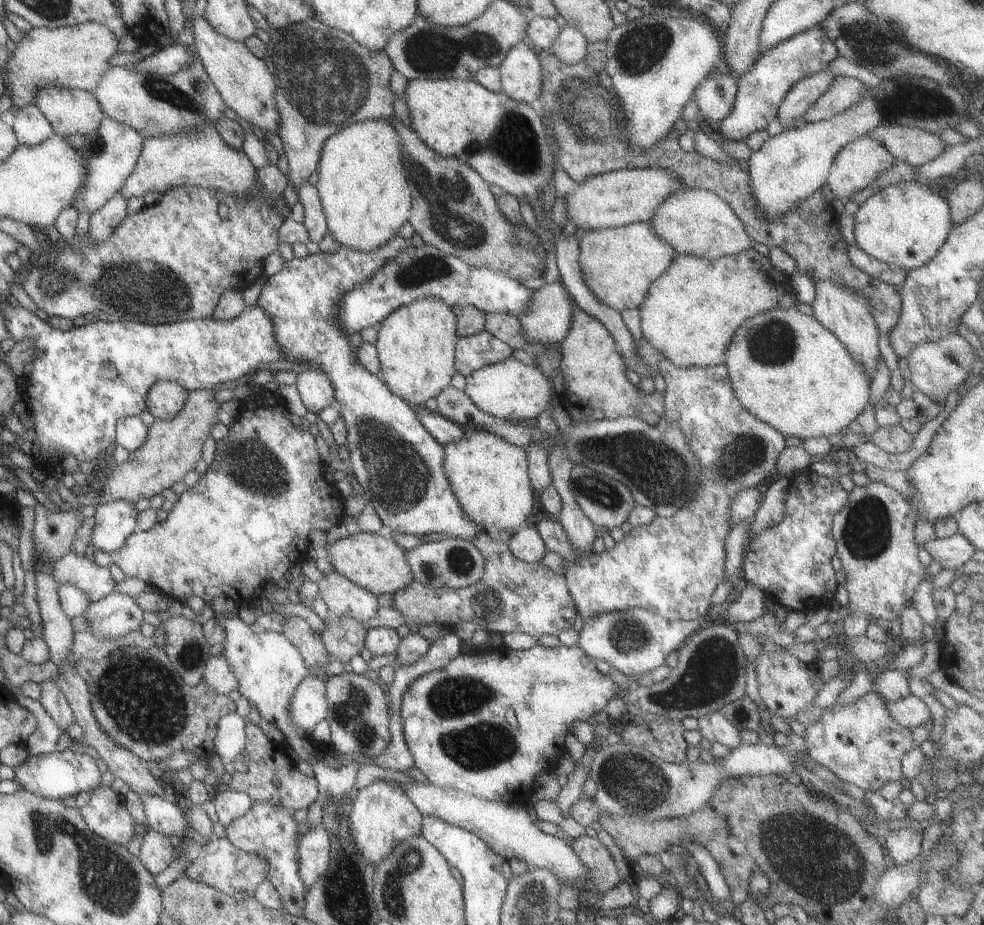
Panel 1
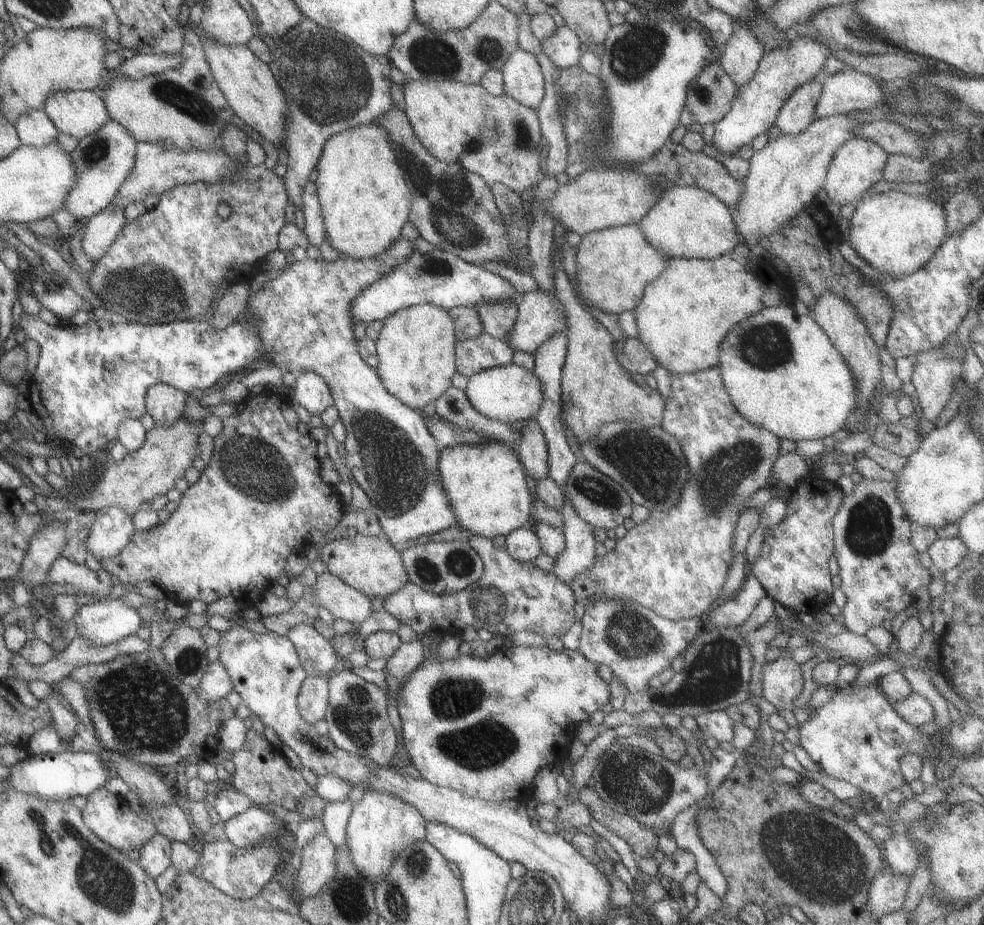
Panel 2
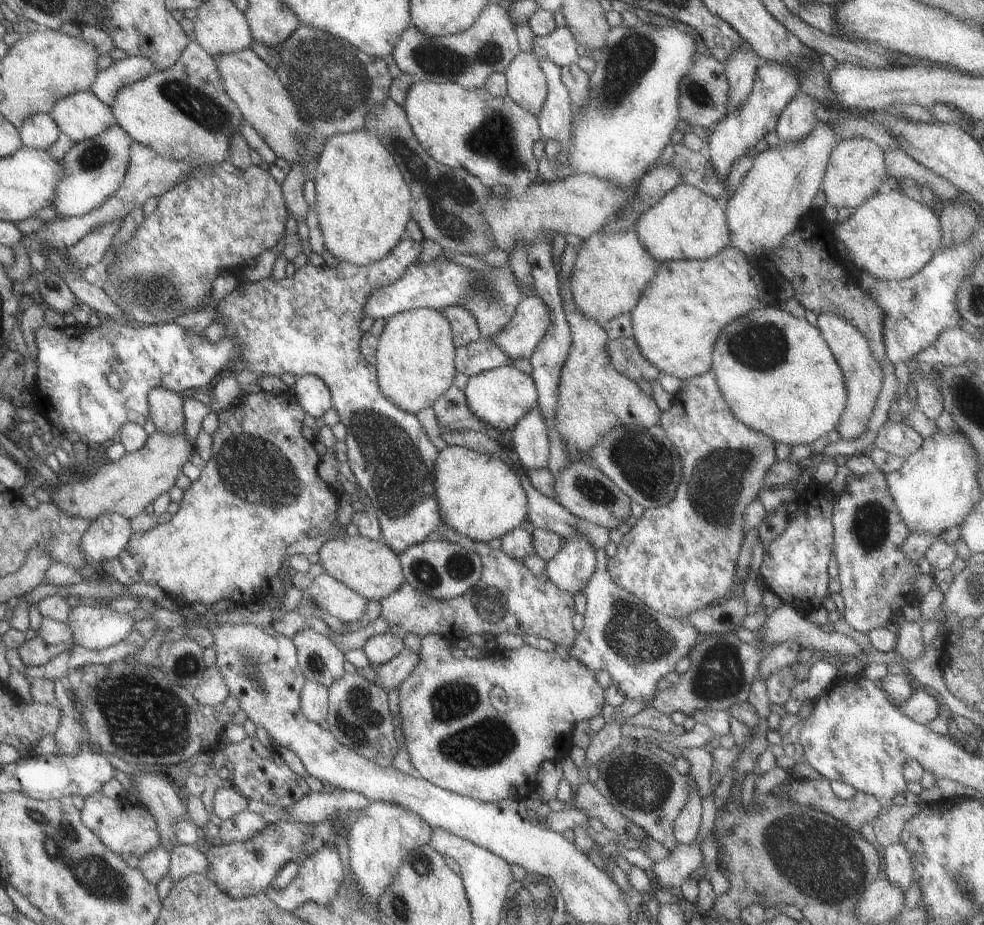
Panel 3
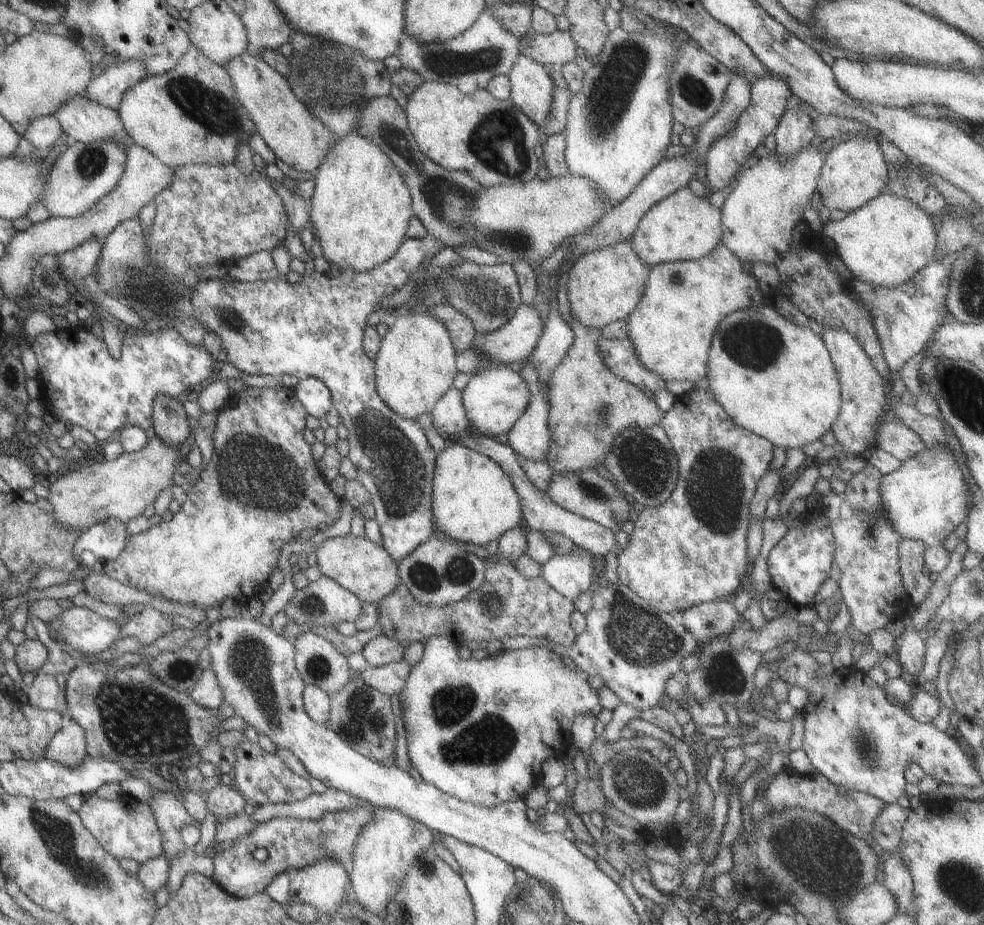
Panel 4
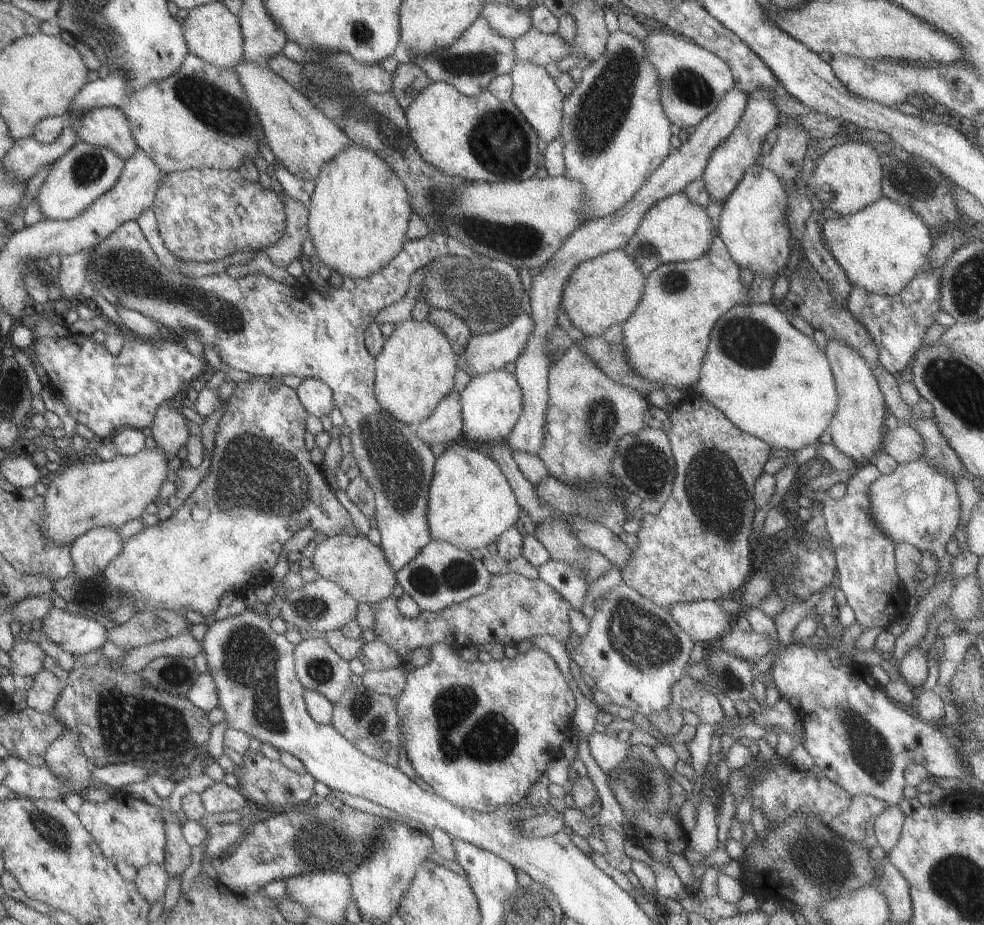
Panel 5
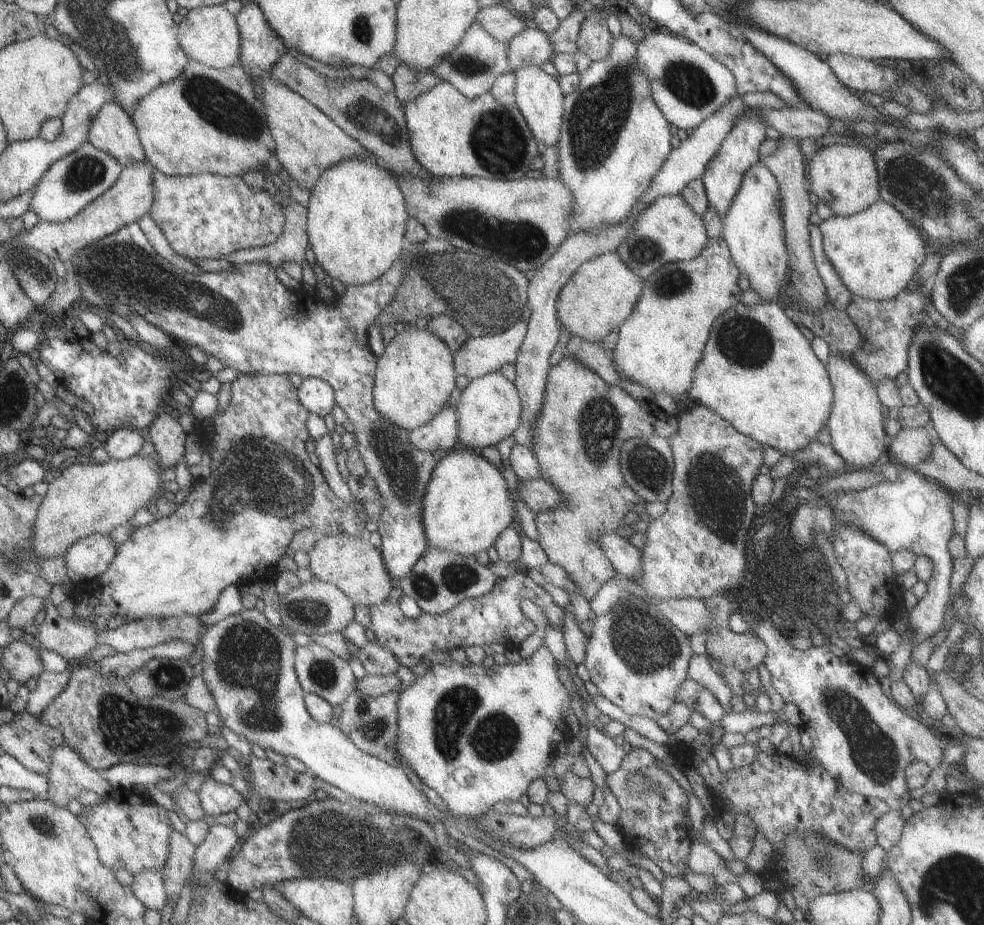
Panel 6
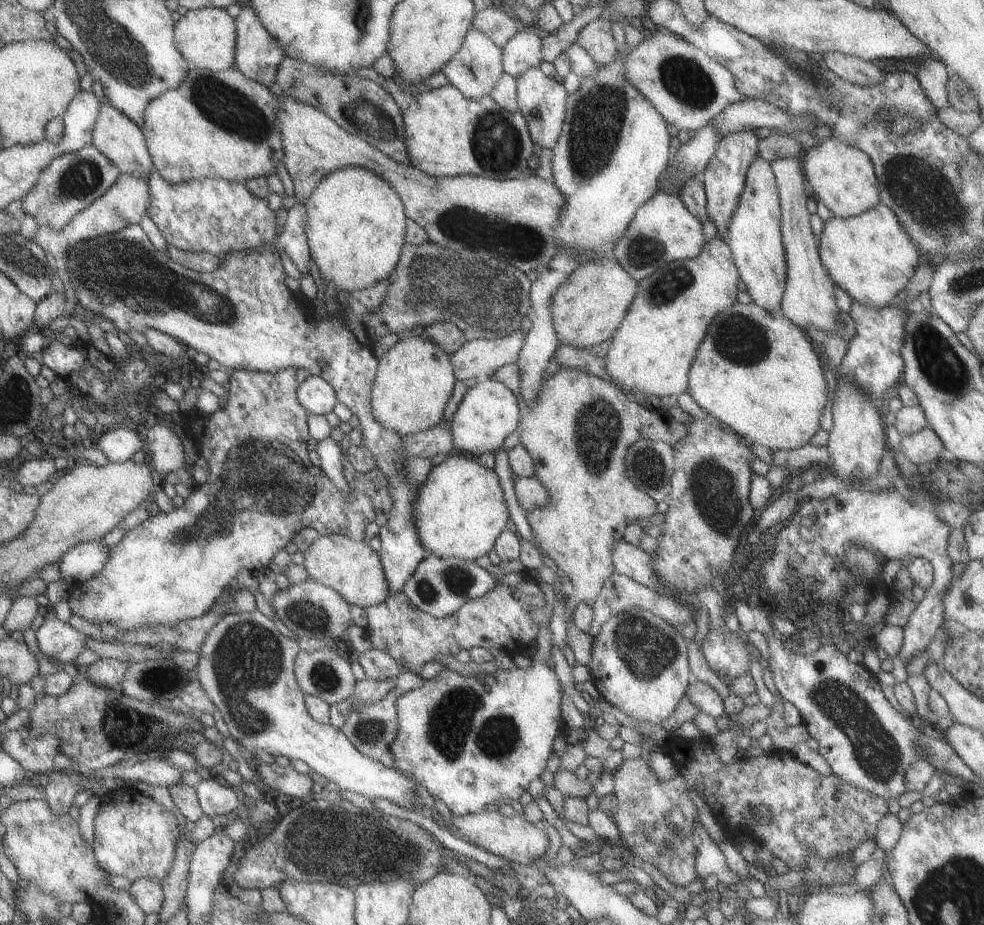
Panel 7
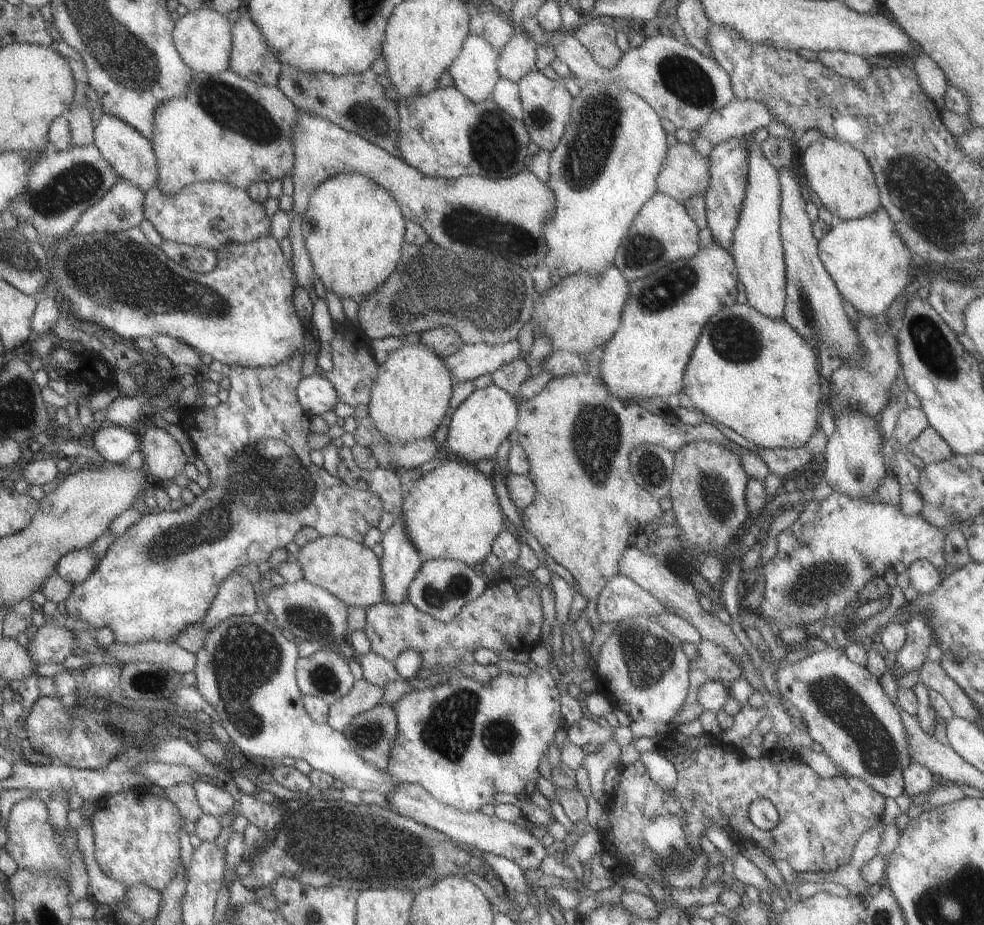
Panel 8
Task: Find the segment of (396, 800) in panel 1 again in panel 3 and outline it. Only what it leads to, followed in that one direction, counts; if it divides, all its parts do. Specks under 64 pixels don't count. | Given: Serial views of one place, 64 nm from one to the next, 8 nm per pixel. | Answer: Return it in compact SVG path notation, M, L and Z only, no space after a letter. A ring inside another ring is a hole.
M367 800L363 808L357 809L355 818L346 828L348 858L347 866L357 884L357 890L367 900L375 902L383 890L391 884L397 868L401 866L407 852L413 852L417 846L429 844L430 828L417 814L383 800Z

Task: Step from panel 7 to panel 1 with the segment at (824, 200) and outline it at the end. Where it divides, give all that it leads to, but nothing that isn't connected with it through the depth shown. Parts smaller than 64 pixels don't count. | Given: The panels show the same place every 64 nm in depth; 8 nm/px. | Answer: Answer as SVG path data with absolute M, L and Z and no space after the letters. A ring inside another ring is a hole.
M861 135L859 138L847 142L835 154L835 158L829 166L825 184L835 198L846 203L851 196L874 183L877 176L893 164L893 160L893 156L887 152L887 148L879 140L875 140L871 136Z

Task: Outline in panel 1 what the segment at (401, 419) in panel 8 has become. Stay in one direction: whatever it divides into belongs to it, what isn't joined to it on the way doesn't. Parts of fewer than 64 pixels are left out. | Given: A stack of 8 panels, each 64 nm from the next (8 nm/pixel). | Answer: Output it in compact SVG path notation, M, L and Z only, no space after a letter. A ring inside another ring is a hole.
M431 296L400 306L379 321L374 345L382 383L388 392L408 405L421 406L449 387L449 380L454 374L455 328L451 308L444 300Z

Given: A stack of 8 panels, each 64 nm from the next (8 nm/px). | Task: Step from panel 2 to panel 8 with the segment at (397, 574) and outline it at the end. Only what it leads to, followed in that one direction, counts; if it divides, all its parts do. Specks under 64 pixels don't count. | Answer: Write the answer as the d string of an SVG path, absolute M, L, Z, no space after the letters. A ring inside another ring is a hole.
M319 535L299 548L295 554L295 562L305 582L321 590L327 590L346 607L367 608L383 601L380 560L363 544L357 544L341 535Z

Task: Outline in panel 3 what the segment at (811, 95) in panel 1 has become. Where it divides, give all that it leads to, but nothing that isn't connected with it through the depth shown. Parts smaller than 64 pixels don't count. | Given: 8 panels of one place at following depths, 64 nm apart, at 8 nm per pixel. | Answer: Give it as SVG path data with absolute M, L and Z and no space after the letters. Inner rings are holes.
M796 92L777 117L774 131L779 142L795 142L805 138L815 126L813 112L816 106L811 96Z

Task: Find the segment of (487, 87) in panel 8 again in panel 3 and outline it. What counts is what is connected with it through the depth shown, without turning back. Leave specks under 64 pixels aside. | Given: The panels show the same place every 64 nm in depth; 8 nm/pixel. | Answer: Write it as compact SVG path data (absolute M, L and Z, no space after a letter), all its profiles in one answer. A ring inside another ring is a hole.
M489 2L471 26L453 35L431 37L409 26L399 36L389 56L397 69L413 81L453 82L465 89L482 87L489 74L503 73L515 54L520 52L514 26L507 11Z

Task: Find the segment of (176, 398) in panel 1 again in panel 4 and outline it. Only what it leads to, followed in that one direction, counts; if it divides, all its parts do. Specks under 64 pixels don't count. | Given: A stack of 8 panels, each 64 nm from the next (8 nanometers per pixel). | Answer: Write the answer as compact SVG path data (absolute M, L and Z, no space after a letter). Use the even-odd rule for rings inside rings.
M157 394L152 401L150 420L162 442L179 446L188 438L186 417L175 397Z

